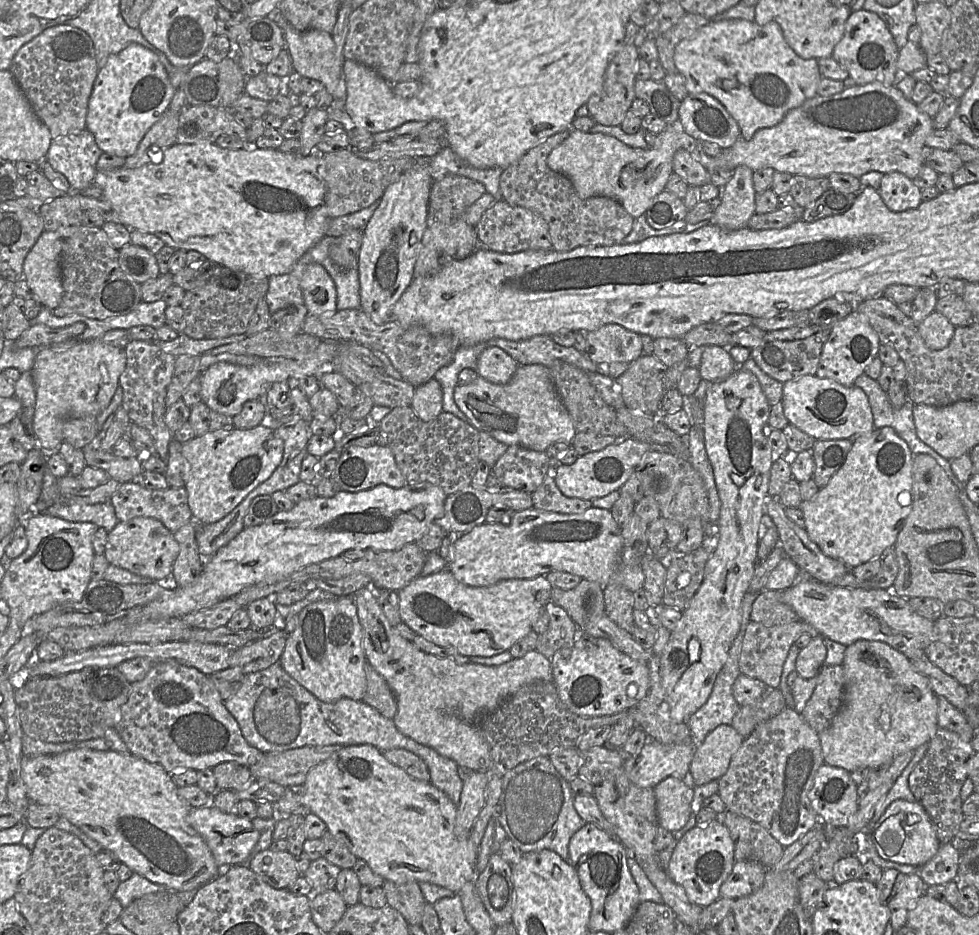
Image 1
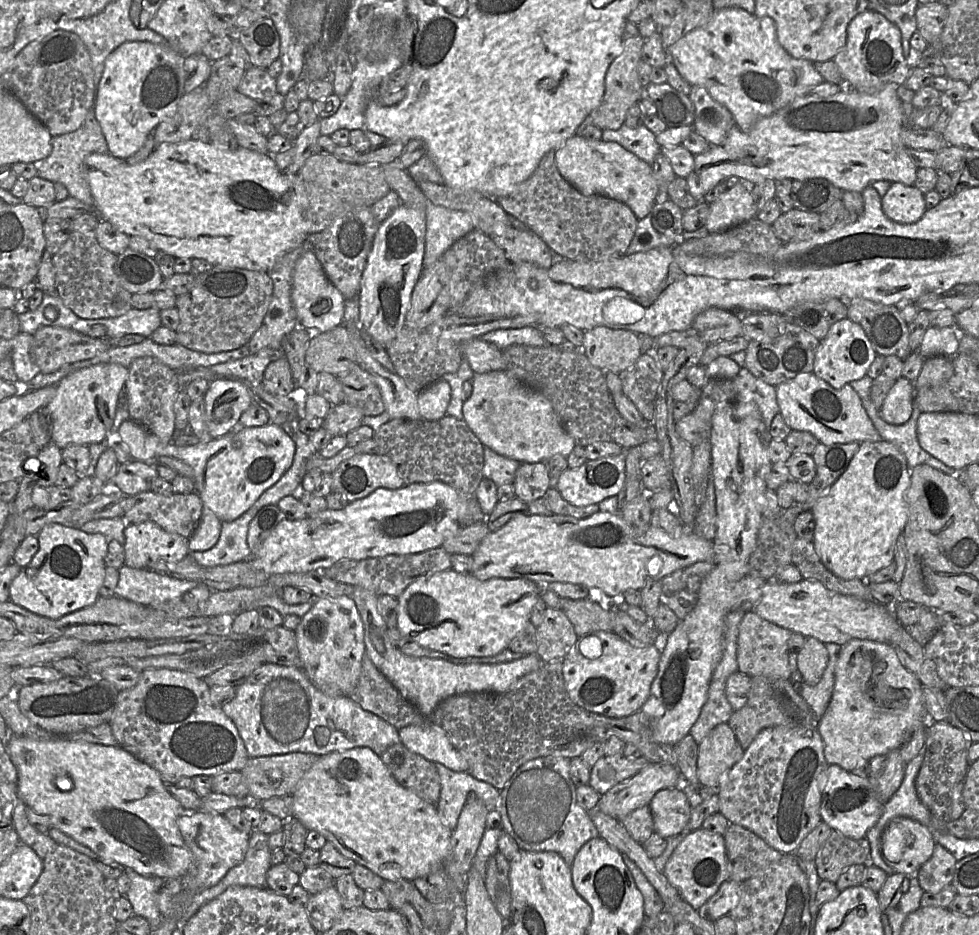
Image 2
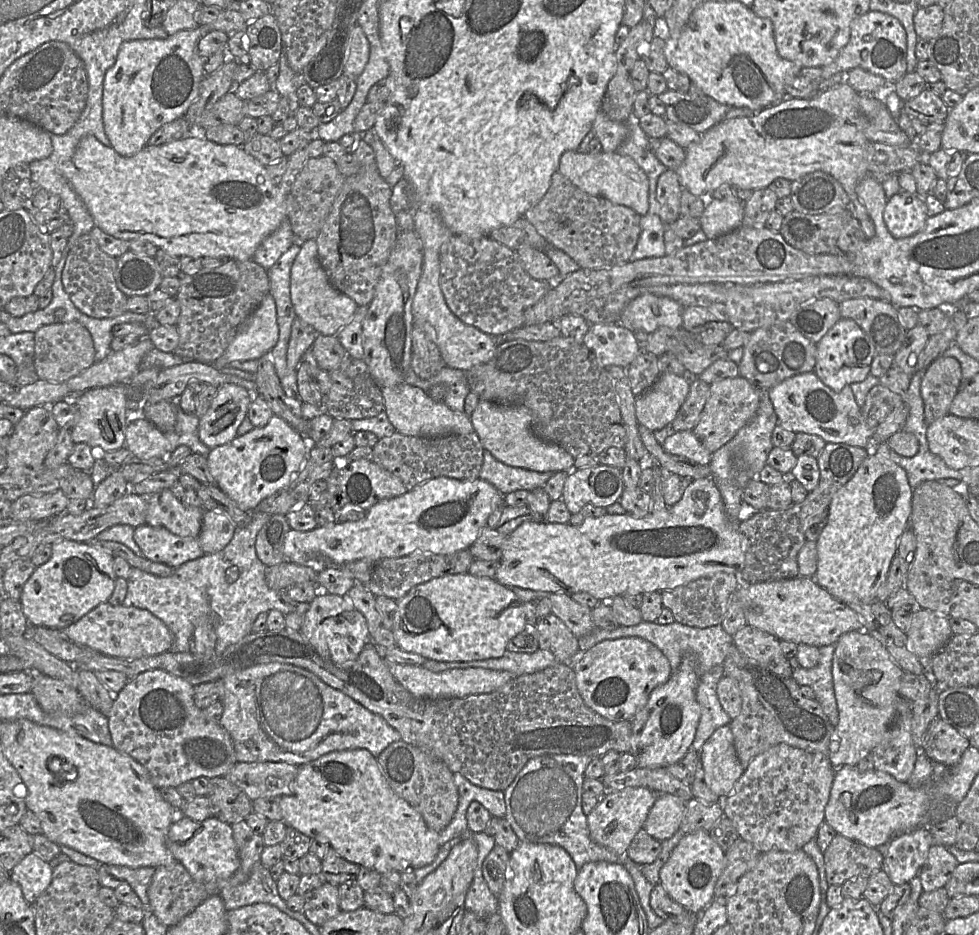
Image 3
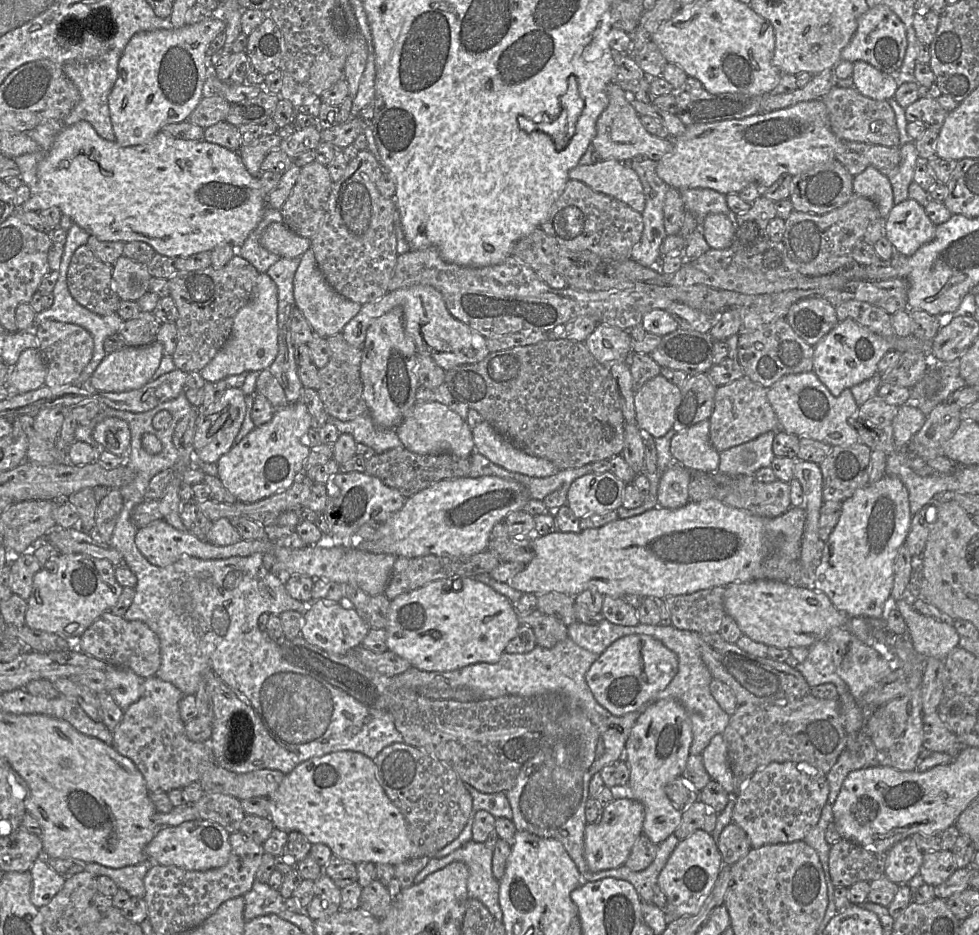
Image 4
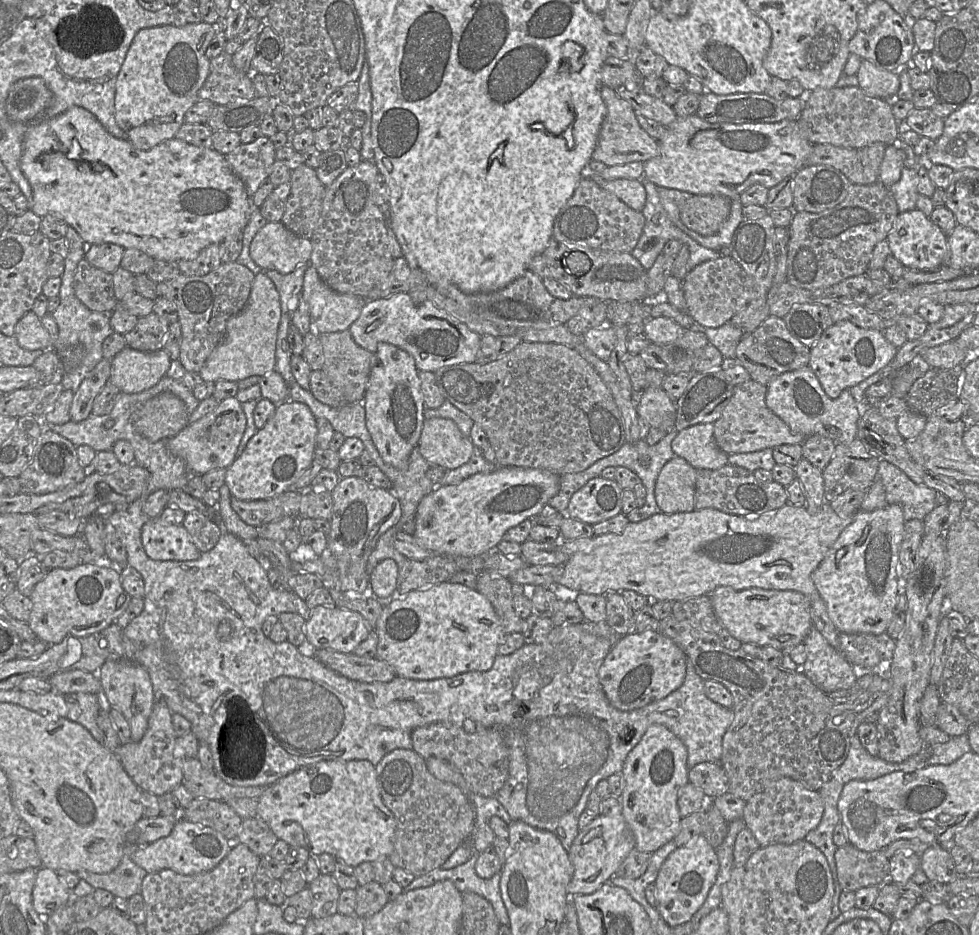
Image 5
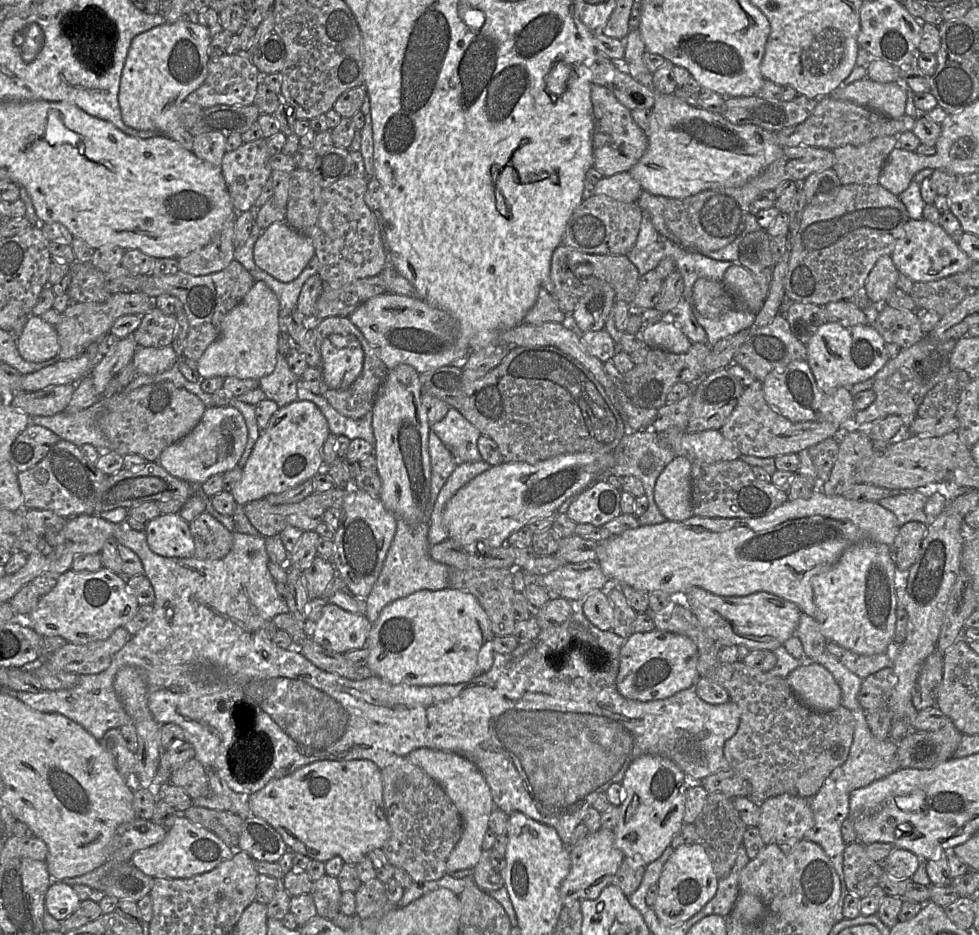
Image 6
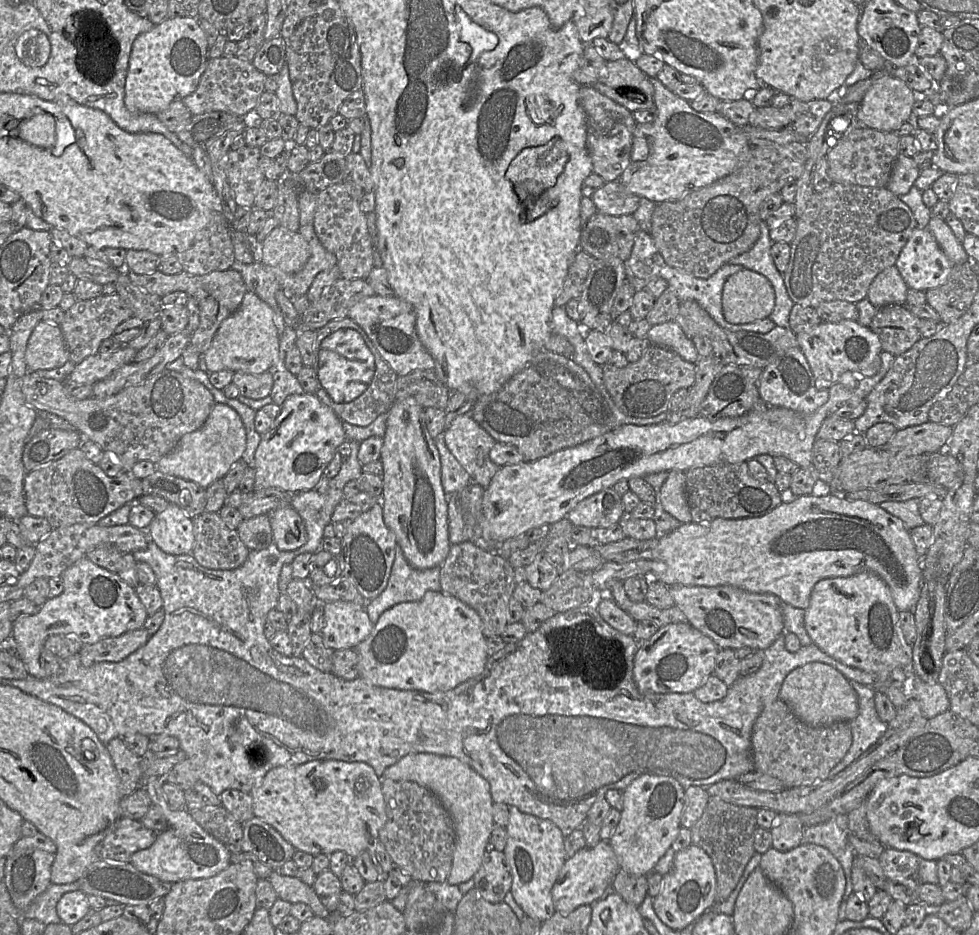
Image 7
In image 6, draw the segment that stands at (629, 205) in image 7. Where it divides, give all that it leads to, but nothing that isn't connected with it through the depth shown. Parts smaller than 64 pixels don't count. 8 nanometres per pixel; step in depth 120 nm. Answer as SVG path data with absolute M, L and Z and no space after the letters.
M620 172L601 178L595 184L594 194L604 194L620 202L633 203L637 202L642 190L629 172Z

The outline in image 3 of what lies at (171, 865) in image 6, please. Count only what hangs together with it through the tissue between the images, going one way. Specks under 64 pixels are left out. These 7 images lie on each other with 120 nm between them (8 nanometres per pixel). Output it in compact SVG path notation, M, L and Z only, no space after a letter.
M179 813L169 828L167 841L176 862L181 863L198 882L227 880L240 866L231 825L214 816L203 821L195 821Z

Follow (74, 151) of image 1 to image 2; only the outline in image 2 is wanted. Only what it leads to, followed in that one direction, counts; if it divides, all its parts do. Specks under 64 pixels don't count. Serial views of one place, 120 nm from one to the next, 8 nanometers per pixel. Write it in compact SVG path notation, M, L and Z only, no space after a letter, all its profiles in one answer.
M94 107L90 108L82 126L70 133L52 137L52 152L43 159L34 162L38 176L53 183L62 183L69 196L94 206L94 198L88 181L85 159L91 153L109 154L108 145L101 126L96 118Z

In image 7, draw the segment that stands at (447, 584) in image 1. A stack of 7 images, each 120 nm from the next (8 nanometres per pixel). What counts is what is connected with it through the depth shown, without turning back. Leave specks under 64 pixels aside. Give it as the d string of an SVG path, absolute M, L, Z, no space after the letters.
M428 591L422 599L401 602L384 611L369 636L358 644L358 675L368 683L399 690L445 692L480 675L488 660L486 637L477 612L458 598L441 591Z

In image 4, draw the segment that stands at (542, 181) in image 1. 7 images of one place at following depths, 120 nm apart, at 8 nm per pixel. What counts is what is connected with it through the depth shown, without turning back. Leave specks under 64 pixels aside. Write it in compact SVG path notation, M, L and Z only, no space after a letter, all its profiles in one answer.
M567 181L540 227L561 246L571 251L590 251L614 260L630 258L643 232L642 214L624 202L594 191L581 181Z

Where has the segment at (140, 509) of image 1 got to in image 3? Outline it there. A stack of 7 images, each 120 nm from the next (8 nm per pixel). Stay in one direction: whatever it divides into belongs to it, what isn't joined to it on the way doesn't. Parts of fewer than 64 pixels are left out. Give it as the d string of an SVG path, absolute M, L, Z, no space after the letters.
M169 488L146 498L146 524L163 527L181 537L198 538L205 510L188 506L176 498Z

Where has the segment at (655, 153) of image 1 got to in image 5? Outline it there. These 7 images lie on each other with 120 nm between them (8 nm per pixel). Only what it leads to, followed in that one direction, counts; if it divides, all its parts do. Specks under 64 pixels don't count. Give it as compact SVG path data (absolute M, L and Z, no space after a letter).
M594 176L593 178L588 178L588 179L593 179L602 189L614 194L617 198L619 198L621 201L623 201L627 206L630 208L641 212L644 205L645 205L645 200L646 200L646 191L645 188L641 182L640 179L614 179L614 180L605 180L602 178L599 178L598 176Z

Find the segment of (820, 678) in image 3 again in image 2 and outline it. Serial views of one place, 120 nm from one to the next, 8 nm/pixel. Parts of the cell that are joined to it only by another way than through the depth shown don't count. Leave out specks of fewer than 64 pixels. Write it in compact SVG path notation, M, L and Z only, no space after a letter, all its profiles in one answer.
M835 643L825 644L828 651L828 663L826 669L815 685L808 685L804 682L801 673L798 671L791 674L792 683L800 683L800 696L811 707L818 719L826 712L832 698L835 685L835 668L841 646Z

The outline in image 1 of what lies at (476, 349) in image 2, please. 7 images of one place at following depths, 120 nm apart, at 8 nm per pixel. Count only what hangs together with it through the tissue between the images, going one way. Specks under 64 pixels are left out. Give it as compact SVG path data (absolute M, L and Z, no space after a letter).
M485 348L477 360L477 373L485 380L499 385L507 384L513 377L518 363L503 349Z

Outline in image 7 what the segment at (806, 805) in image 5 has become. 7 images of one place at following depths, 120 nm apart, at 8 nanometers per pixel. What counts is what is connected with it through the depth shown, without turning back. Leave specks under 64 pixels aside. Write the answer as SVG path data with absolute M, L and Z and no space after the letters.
M778 813L770 829L775 849L785 852L802 844L805 827L798 814Z

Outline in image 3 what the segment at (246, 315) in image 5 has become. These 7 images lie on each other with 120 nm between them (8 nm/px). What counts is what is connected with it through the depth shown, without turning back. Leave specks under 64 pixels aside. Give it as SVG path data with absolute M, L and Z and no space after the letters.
M268 293L254 312L240 325L225 352L210 364L220 370L232 361L257 360L271 351L278 337L275 300Z

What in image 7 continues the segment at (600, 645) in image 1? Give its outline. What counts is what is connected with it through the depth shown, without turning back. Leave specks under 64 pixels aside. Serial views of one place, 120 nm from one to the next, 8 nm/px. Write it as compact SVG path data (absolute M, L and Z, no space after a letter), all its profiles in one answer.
M689 623L661 627L647 641L638 644L633 661L633 680L640 693L690 693L713 675L720 648Z

